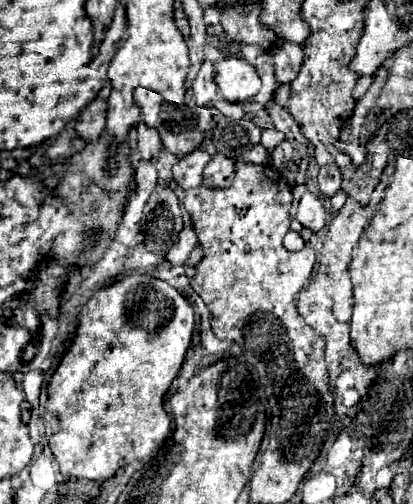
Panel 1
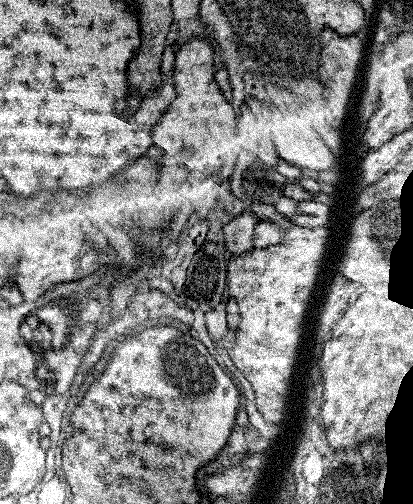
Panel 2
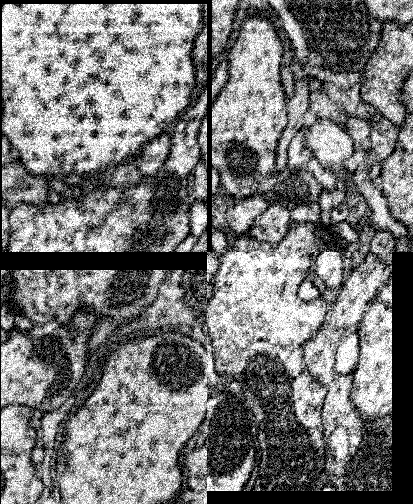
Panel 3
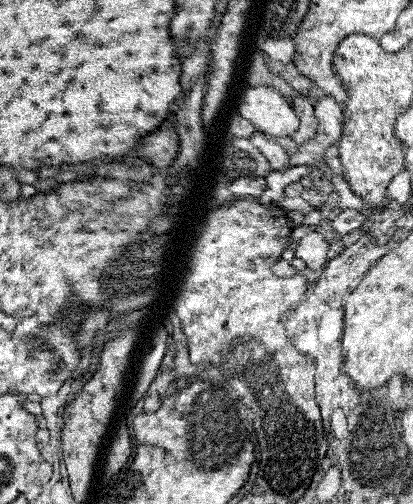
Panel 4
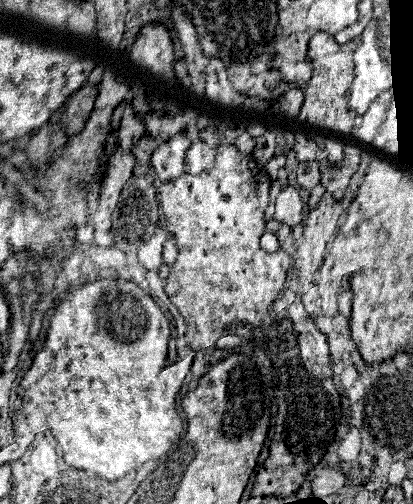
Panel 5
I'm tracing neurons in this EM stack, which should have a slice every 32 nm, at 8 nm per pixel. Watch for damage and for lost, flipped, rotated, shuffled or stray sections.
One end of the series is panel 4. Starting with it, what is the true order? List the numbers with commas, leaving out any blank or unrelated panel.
4, 3, 1, 5, 2

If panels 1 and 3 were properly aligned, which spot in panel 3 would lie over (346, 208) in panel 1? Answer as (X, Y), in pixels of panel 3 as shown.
(365, 265)

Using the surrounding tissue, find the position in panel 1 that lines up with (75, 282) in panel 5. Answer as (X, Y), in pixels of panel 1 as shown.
(103, 280)

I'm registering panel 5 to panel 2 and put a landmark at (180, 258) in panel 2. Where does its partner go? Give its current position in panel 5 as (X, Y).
(102, 203)

